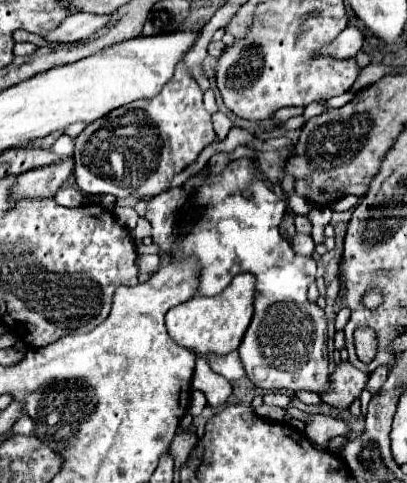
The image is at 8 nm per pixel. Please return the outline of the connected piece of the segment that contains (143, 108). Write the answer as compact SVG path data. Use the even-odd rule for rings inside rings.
M180 62L174 76L160 90L160 94L156 94L150 100L138 100L116 108L114 112L108 112L106 116L88 124L80 132L74 148L74 178L84 194L112 194L116 198L134 196L144 200L170 190L172 178L178 172L182 172L188 164L192 164L198 158L198 154L214 140L216 132L212 128L212 116L204 110L202 90L198 88L196 80L190 76L186 66ZM132 118L142 118L142 122L136 126L132 124Z

